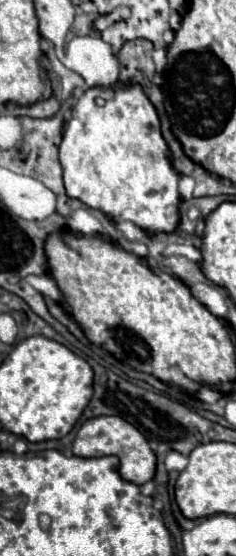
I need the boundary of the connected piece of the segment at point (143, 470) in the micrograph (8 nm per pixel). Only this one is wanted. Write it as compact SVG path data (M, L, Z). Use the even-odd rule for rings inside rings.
M96 417L96 419L88 419L72 445L72 453L78 457L102 457L102 455L116 455L120 459L120 475L126 481L144 485L146 481L150 481L156 473L156 455L150 449L146 437L134 427L130 425L126 419L122 417Z

